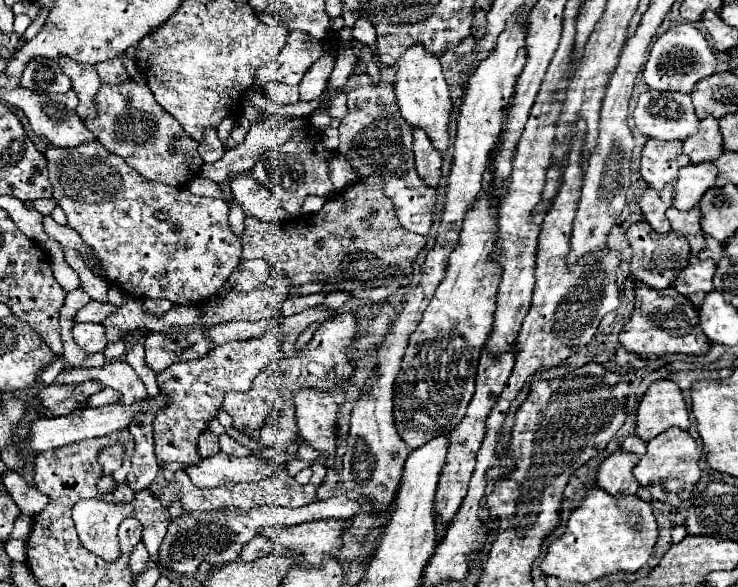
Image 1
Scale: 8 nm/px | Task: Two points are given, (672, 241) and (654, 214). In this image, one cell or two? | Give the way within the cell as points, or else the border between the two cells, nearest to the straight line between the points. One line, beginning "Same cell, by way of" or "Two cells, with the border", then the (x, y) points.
Two cells, with the border (644, 219), (651, 225), (651, 228), (655, 230), (655, 232), (667, 233), (672, 231)

